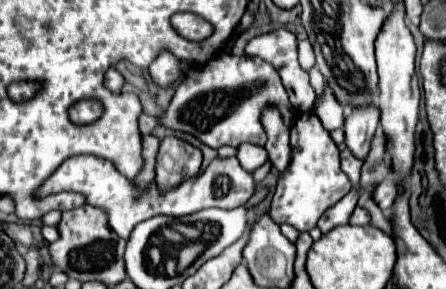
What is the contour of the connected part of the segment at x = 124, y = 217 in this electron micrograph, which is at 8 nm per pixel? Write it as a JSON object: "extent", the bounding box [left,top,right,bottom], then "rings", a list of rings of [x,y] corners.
{"extent":[35,156,255,238],"rings":[[[71,156],[67,158],[53,174],[49,180],[45,180],[37,190],[35,190],[35,198],[45,198],[57,192],[81,192],[87,196],[87,204],[91,206],[101,206],[107,214],[109,214],[109,224],[111,228],[121,236],[121,238],[129,238],[129,234],[133,232],[133,228],[153,216],[187,216],[193,212],[199,212],[207,206],[223,206],[223,208],[237,208],[241,204],[245,204],[251,194],[253,194],[255,182],[253,176],[241,168],[238,159],[233,156],[229,158],[216,158],[205,168],[203,174],[185,180],[179,188],[167,192],[167,194],[155,194],[155,184],[151,184],[147,188],[145,194],[139,196],[137,188],[131,184],[131,180],[127,180],[125,176],[121,176],[115,166],[109,160],[97,158],[97,156]]]}

